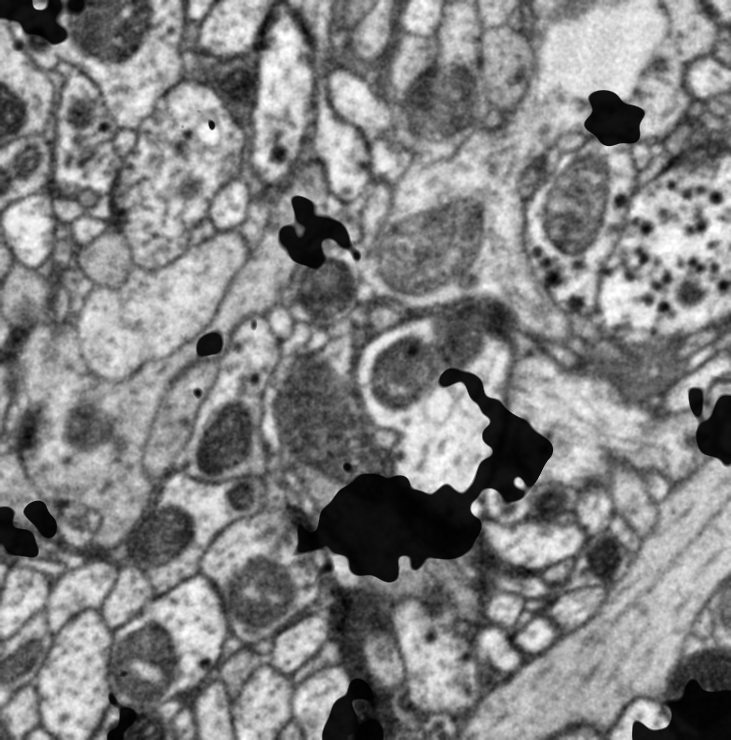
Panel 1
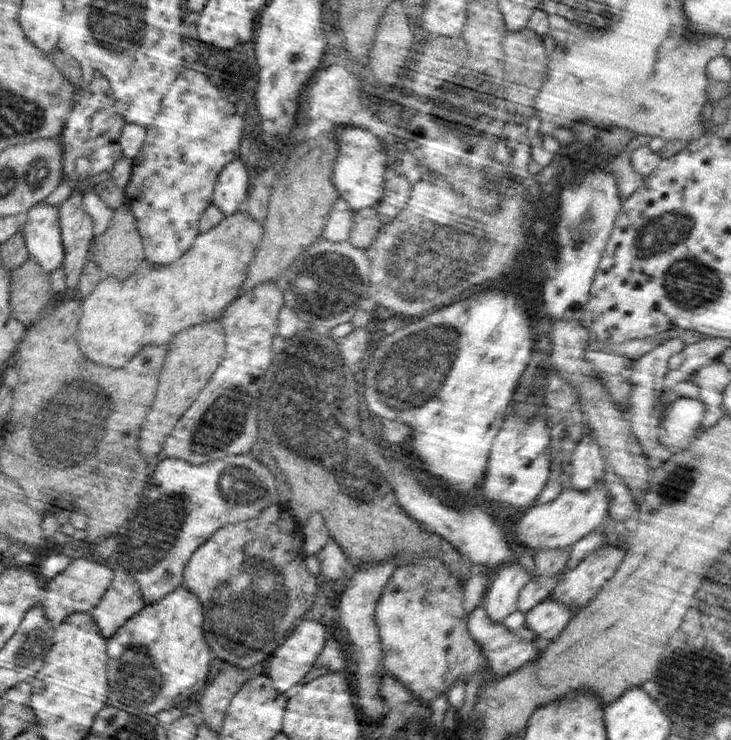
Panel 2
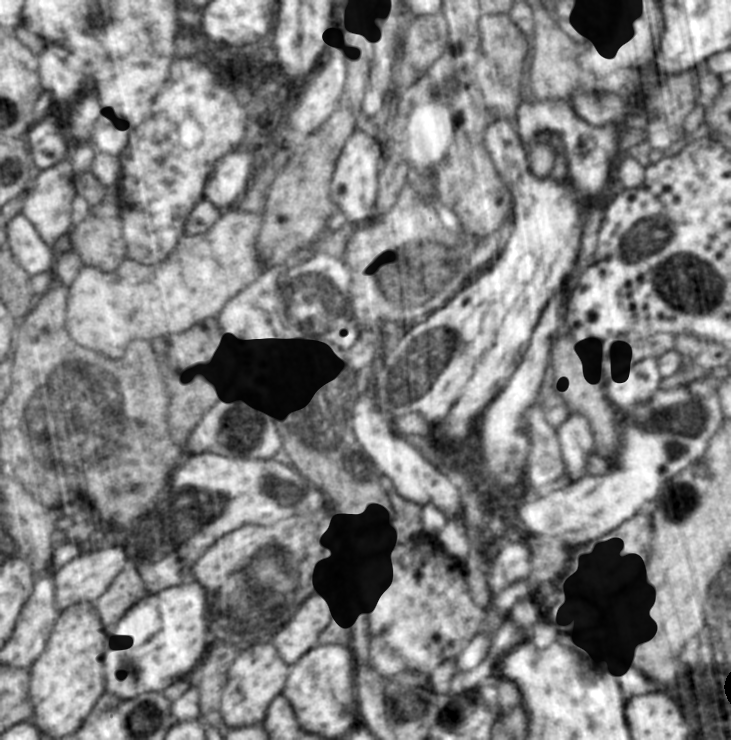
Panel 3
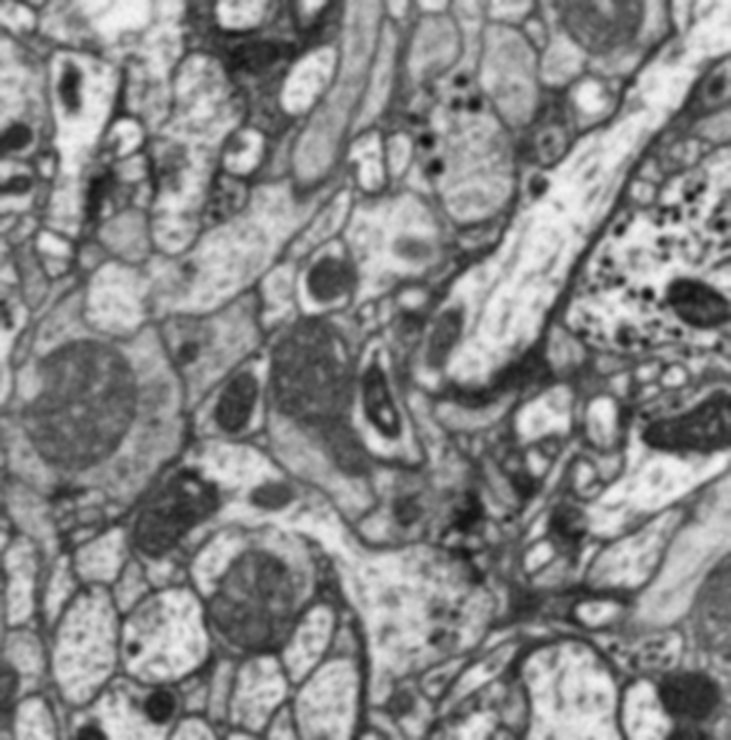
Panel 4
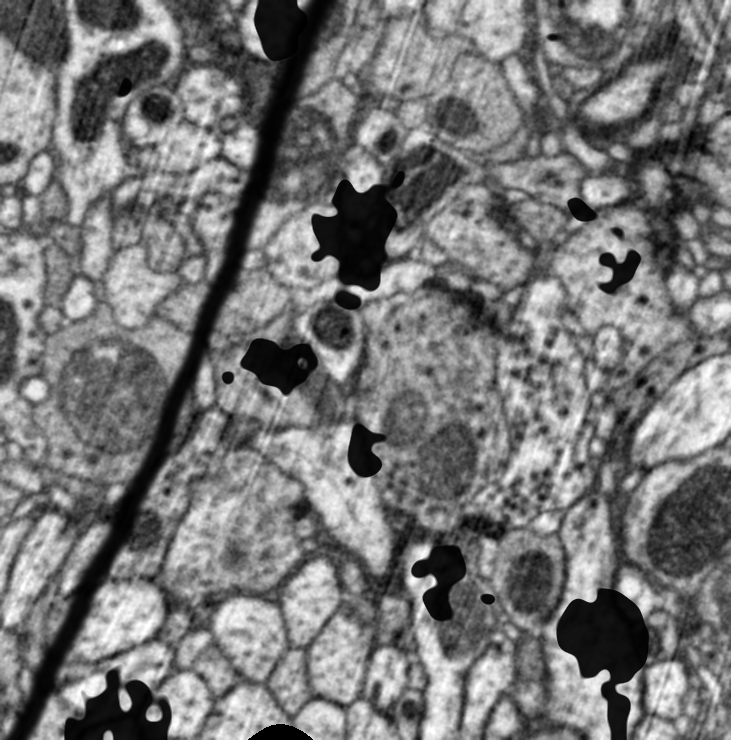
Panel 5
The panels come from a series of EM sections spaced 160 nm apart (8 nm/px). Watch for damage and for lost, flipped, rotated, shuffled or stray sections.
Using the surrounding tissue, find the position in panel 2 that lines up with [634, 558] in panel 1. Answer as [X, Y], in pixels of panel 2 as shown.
[629, 543]

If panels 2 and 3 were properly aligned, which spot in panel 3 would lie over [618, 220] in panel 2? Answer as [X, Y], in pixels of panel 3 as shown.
[611, 220]

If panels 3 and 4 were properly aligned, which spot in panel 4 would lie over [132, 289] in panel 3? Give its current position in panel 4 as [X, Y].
[151, 284]

